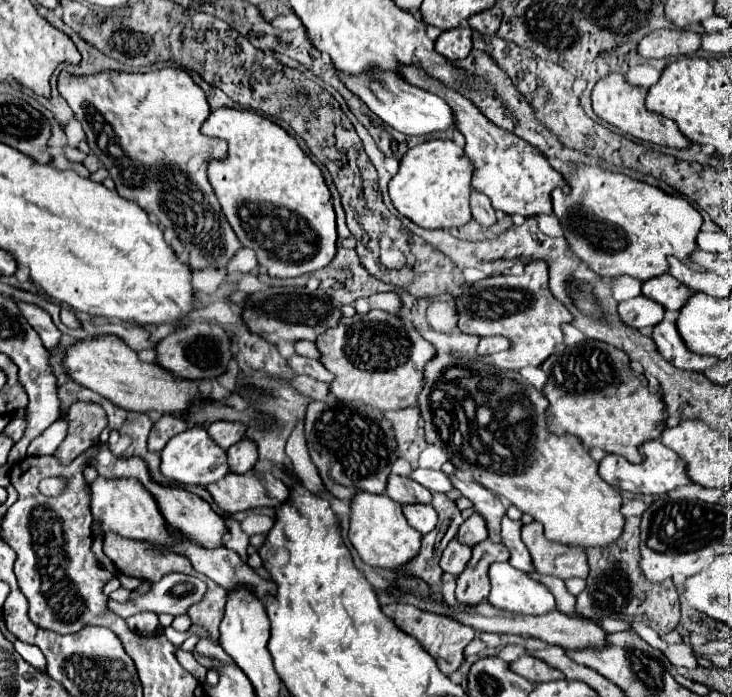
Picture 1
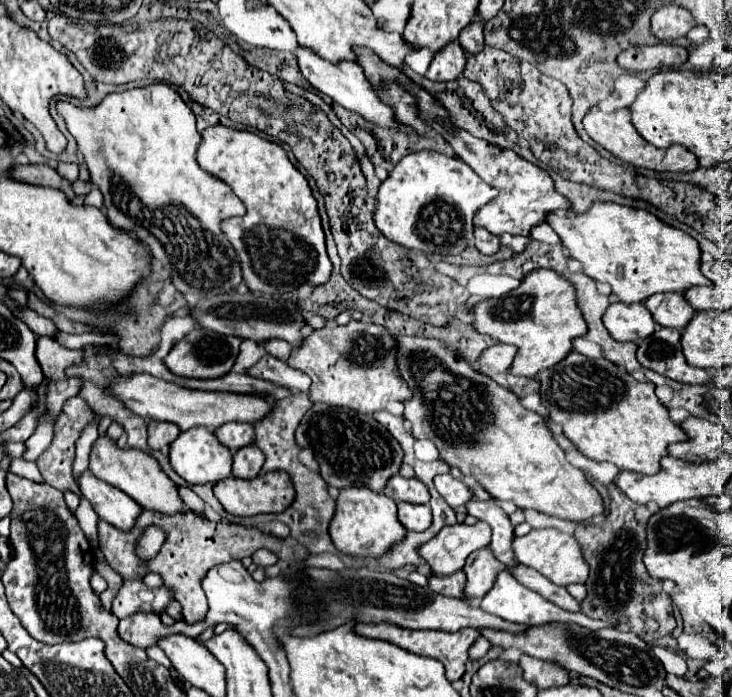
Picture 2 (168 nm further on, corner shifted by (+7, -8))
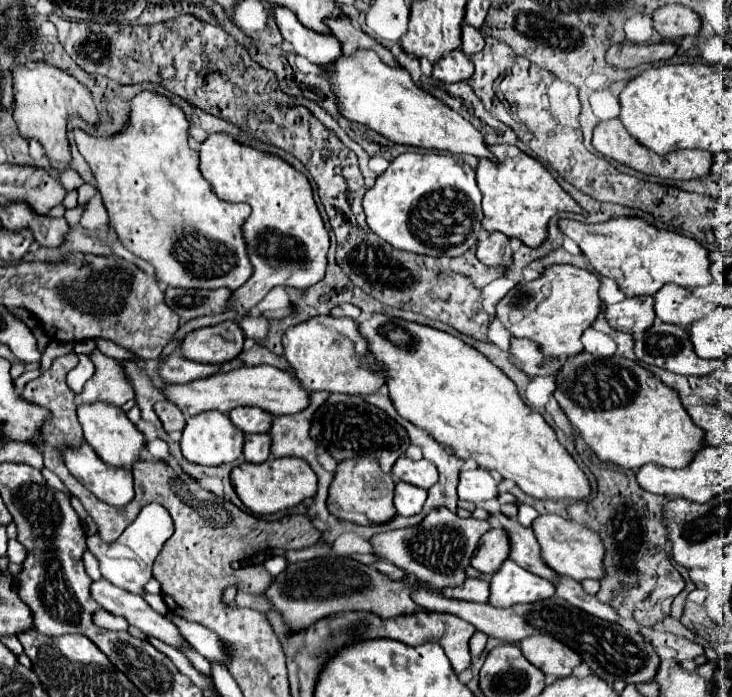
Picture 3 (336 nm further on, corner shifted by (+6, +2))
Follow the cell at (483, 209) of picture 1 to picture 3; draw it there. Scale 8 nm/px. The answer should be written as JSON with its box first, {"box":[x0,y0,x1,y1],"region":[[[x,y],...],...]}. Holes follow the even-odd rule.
{"box":[476,232,512,270],"region":[[[492,232],[488,238],[484,238],[482,242],[478,242],[476,256],[478,256],[478,260],[484,266],[490,266],[490,268],[508,270],[510,264],[512,264],[510,242],[500,232]]]}

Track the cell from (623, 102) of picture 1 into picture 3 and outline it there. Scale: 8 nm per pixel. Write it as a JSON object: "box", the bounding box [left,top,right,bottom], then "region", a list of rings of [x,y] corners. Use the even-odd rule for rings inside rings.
{"box":[592,118,712,180],"region":[[[618,118],[608,120],[608,122],[600,122],[594,128],[594,138],[592,138],[594,148],[604,154],[606,158],[612,158],[636,172],[648,174],[648,176],[658,176],[658,178],[672,178],[672,180],[692,180],[692,178],[702,178],[706,174],[710,174],[712,168],[712,154],[704,152],[704,150],[676,150],[670,152],[668,156],[658,156],[654,152],[650,152],[648,148],[642,148],[628,132],[626,128],[620,124]]]}

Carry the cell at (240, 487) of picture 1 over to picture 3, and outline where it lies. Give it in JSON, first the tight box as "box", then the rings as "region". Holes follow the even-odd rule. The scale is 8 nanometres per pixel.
{"box":[232,456,316,514],"region":[[[292,456],[270,458],[262,464],[242,462],[232,470],[232,484],[240,500],[256,514],[274,514],[280,510],[288,510],[316,494],[316,474],[304,460]]]}

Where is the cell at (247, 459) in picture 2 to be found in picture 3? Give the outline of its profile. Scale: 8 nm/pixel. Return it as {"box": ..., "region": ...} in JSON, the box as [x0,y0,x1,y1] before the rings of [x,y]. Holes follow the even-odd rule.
{"box":[244,434,272,462],"region":[[[248,434],[246,444],[244,444],[244,458],[246,462],[266,462],[270,456],[270,446],[272,446],[272,436],[266,434]]]}

